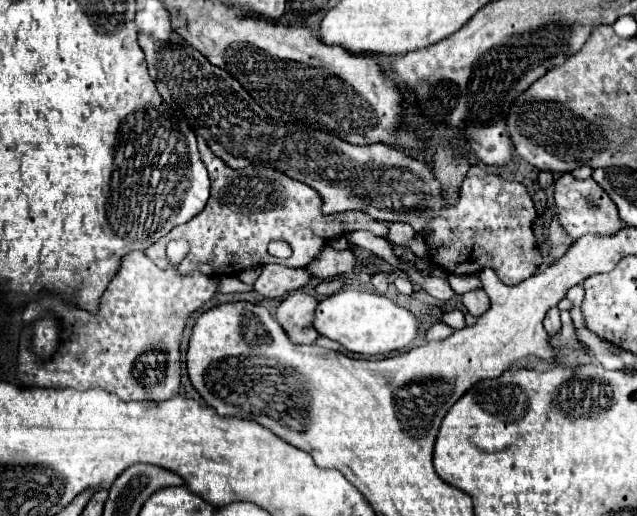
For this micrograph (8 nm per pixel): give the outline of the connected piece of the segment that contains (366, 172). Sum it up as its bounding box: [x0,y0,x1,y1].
[139,34,541,286]

